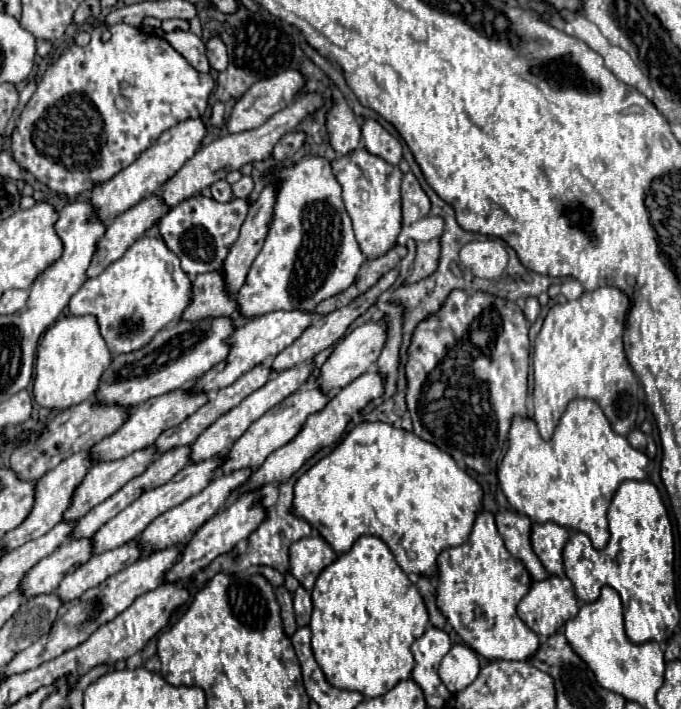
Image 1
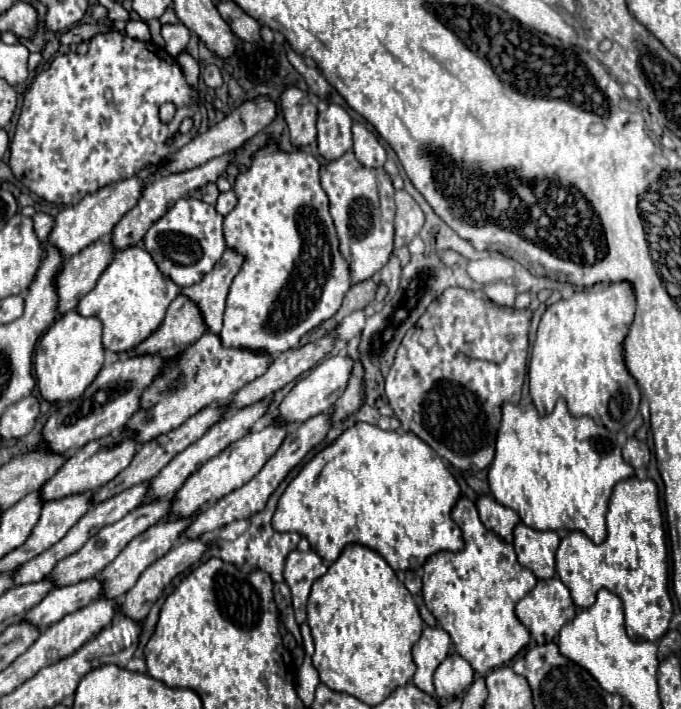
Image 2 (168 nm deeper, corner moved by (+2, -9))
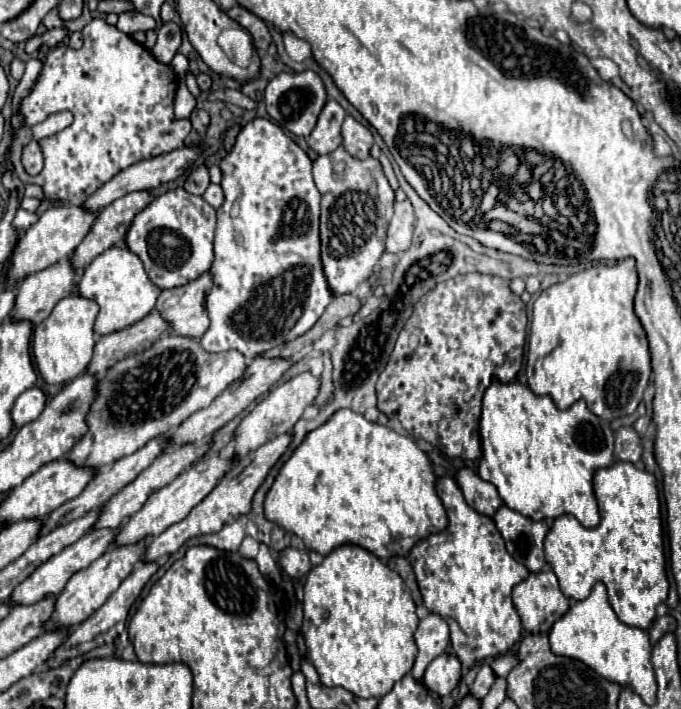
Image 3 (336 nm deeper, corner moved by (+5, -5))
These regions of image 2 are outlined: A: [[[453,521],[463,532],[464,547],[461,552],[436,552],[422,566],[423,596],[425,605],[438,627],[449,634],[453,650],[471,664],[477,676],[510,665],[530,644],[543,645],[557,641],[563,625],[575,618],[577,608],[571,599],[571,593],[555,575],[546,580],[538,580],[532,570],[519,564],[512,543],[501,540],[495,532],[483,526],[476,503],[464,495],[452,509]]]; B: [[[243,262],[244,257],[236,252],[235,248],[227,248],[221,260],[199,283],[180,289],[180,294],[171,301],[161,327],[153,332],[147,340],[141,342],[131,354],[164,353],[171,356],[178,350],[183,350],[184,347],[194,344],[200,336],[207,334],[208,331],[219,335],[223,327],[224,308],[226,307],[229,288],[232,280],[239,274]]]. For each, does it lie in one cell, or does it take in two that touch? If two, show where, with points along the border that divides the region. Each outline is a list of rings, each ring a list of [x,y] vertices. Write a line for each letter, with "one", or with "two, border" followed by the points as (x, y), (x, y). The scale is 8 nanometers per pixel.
A: two, border (538, 580), (514, 606), (516, 617), (528, 630), (532, 641)
B: two, border (180, 293), (186, 295), (199, 308), (199, 312), (208, 330)

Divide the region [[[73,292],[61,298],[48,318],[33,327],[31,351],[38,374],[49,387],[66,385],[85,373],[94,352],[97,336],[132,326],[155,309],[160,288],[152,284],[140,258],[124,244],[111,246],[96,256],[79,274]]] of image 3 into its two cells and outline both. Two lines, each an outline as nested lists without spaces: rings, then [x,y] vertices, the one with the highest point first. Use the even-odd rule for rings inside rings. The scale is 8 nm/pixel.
[[[124,244],[111,246],[108,250],[96,256],[83,273],[79,274],[75,289],[80,296],[95,300],[99,307],[98,316],[94,323],[94,333],[96,336],[104,336],[111,332],[116,332],[132,326],[150,314],[155,309],[157,296],[160,296],[160,288],[152,284],[148,273],[144,269],[140,258],[125,248]]]
[[[74,289],[54,305],[48,318],[33,327],[31,351],[34,366],[49,387],[52,387],[52,384],[58,384],[57,387],[66,385],[69,380],[85,373],[97,340],[94,323],[98,311],[95,300],[80,296]]]

